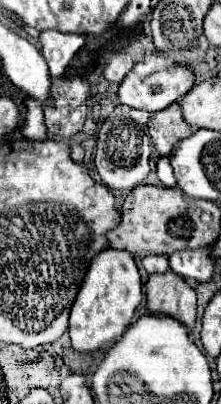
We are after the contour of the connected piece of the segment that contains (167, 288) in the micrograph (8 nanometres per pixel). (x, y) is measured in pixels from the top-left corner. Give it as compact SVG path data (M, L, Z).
M167 270L161 274L151 274L145 284L147 294L147 310L161 312L169 316L177 316L187 328L195 324L195 290L183 280L175 276L175 272Z

